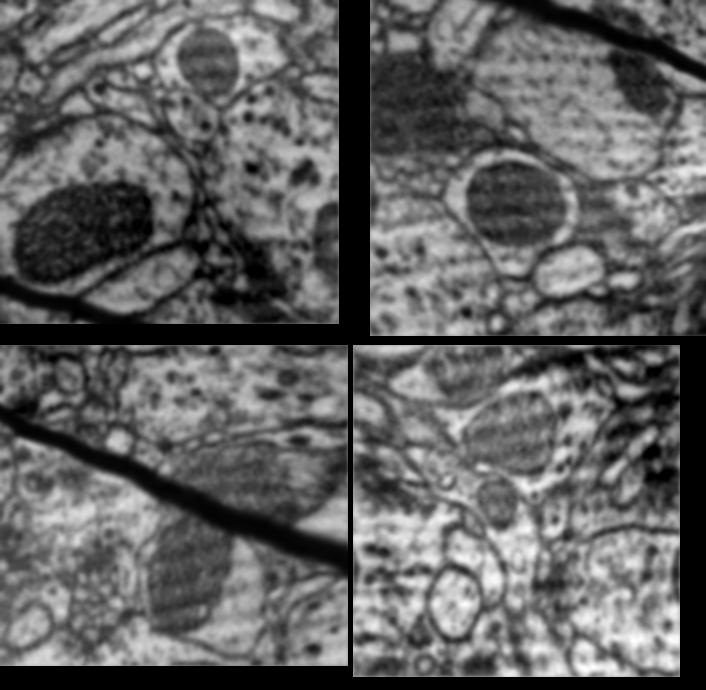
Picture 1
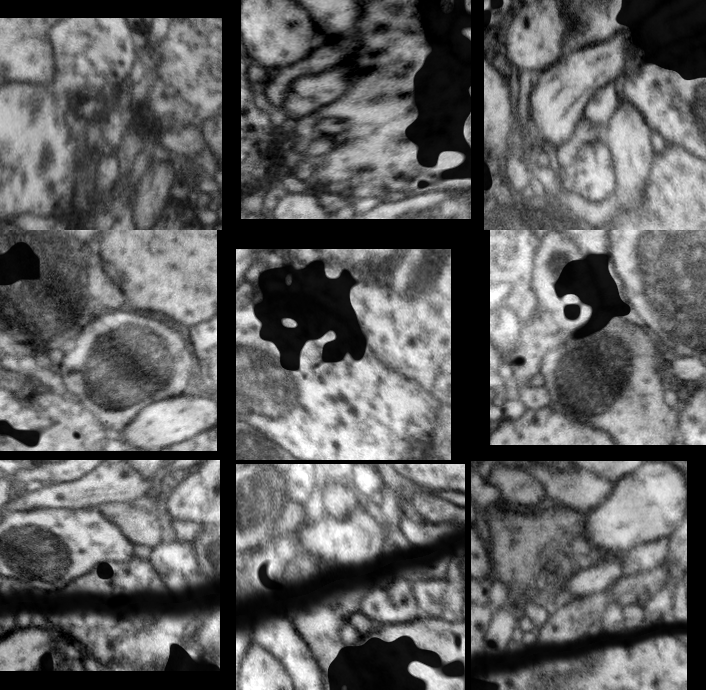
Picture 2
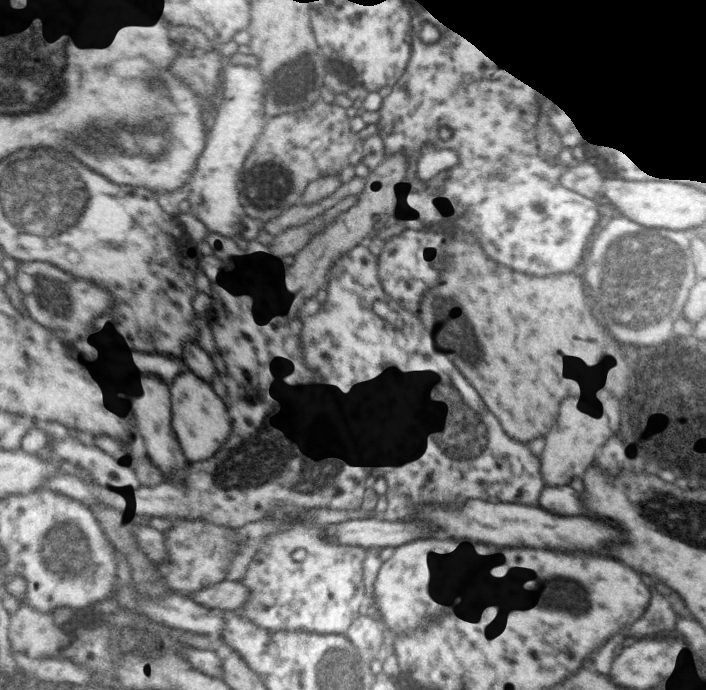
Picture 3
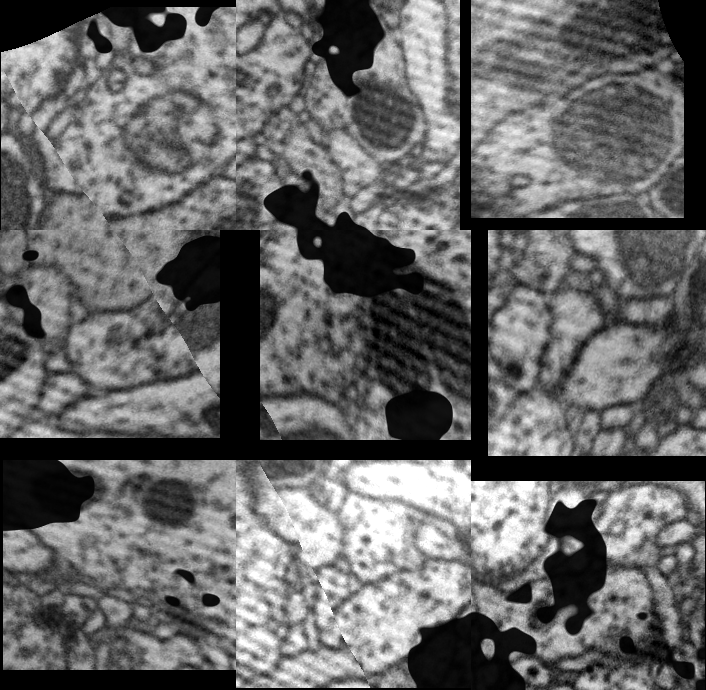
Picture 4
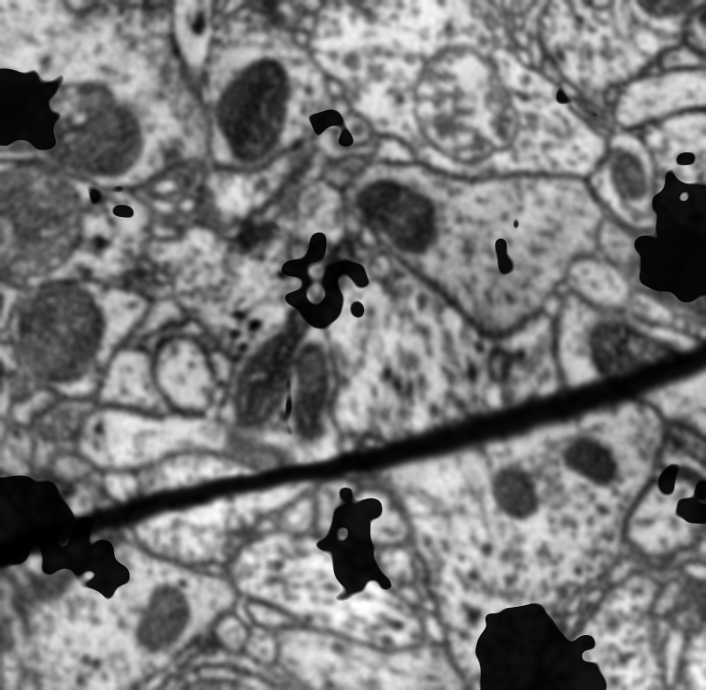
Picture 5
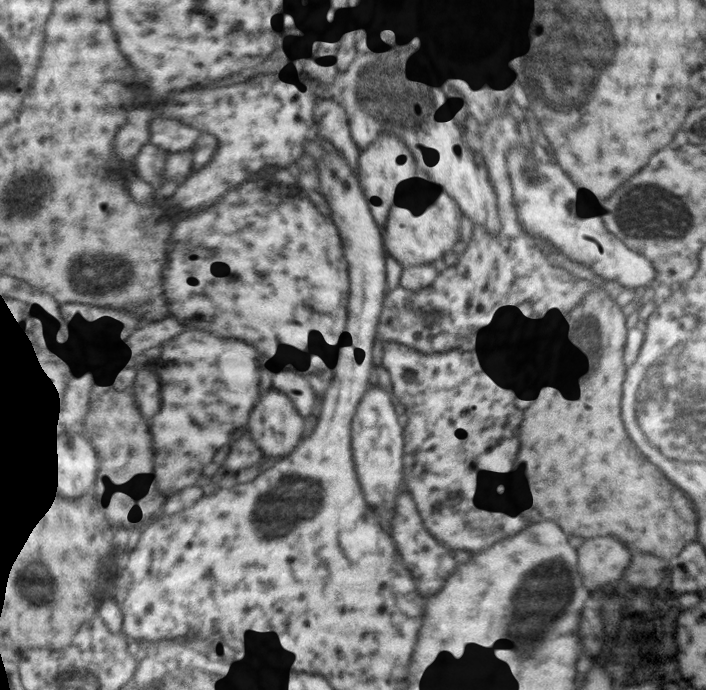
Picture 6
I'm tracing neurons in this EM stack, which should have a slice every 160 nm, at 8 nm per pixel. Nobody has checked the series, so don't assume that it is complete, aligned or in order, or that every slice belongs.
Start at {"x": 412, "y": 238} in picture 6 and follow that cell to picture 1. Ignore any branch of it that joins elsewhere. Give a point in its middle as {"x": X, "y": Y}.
{"x": 456, "y": 603}

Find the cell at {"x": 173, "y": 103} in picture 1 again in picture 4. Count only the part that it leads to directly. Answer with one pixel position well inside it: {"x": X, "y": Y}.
{"x": 330, "y": 584}

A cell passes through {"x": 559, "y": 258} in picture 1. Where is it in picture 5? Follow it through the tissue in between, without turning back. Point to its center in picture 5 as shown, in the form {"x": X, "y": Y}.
{"x": 650, "y": 98}

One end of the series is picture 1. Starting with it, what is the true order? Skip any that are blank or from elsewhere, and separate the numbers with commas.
1, 2, 3, 4, 5, 6

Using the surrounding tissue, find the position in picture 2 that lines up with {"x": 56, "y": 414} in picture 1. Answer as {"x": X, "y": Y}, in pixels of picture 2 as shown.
{"x": 444, "y": 446}

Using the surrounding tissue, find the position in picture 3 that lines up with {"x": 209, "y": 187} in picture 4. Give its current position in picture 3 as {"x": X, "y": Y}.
{"x": 450, "y": 249}

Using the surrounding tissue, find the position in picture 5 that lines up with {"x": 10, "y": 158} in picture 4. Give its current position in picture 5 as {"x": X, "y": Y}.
{"x": 605, "y": 149}

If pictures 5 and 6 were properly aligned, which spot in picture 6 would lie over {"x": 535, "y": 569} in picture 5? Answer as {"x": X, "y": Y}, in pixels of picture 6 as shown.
{"x": 247, "y": 598}

